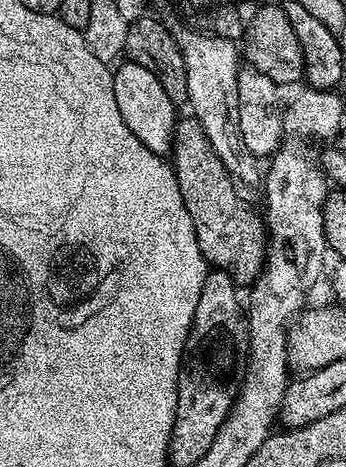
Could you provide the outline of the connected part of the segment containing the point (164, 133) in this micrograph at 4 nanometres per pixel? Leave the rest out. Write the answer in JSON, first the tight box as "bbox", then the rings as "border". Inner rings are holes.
{"bbox":[113,61,177,157],"border":[[[130,61],[120,62],[113,74],[113,97],[117,97],[117,109],[121,113],[121,121],[129,125],[129,133],[133,133],[133,137],[137,137],[145,149],[164,157],[170,156],[171,139],[175,136],[177,122],[177,105],[169,101],[169,93],[161,89],[161,81],[157,81],[149,69]]]}

